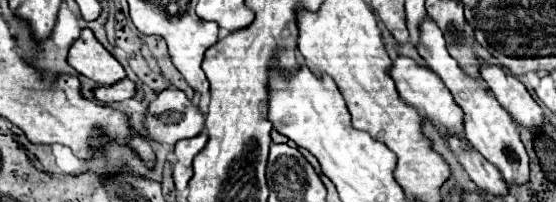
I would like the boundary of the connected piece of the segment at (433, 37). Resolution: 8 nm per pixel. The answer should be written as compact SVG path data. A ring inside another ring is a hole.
M425 16L421 20L421 38L417 40L417 52L427 62L427 66L443 80L443 84L453 94L455 102L463 110L463 128L465 138L475 146L477 152L481 152L493 166L497 166L509 184L525 184L529 180L529 156L525 152L523 142L519 140L517 122L511 118L511 114L497 102L497 98L489 92L483 80L475 80L469 74L461 70L461 66L449 56L445 38L439 30L439 26Z

